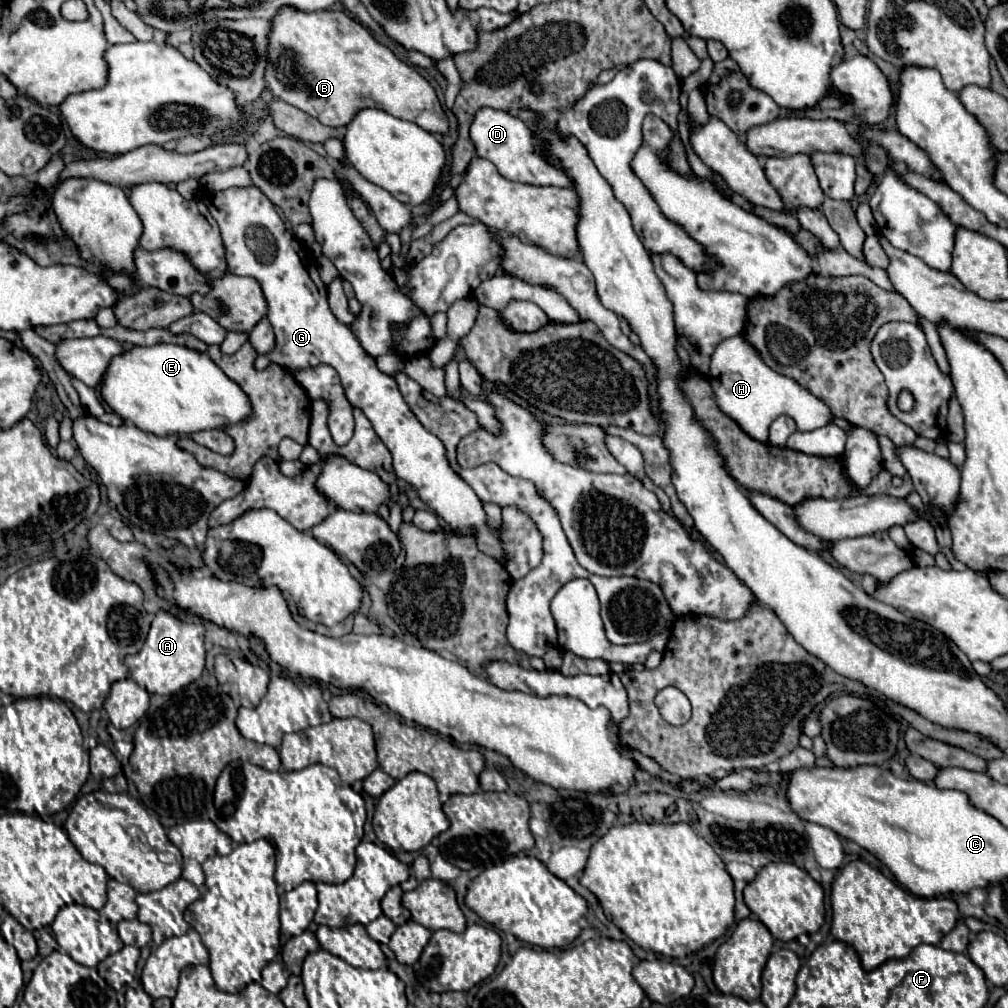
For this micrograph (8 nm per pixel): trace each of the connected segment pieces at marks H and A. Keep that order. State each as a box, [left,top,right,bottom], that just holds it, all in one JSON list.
[[707,335,833,441],[125,611,205,695]]

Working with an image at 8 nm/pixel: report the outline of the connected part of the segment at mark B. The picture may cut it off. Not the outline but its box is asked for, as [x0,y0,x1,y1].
[265,5,447,133]

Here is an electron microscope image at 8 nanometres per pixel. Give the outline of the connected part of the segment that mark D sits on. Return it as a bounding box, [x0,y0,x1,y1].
[469,107,571,187]

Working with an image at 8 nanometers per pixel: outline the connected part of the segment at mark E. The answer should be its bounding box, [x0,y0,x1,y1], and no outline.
[99,343,251,435]

